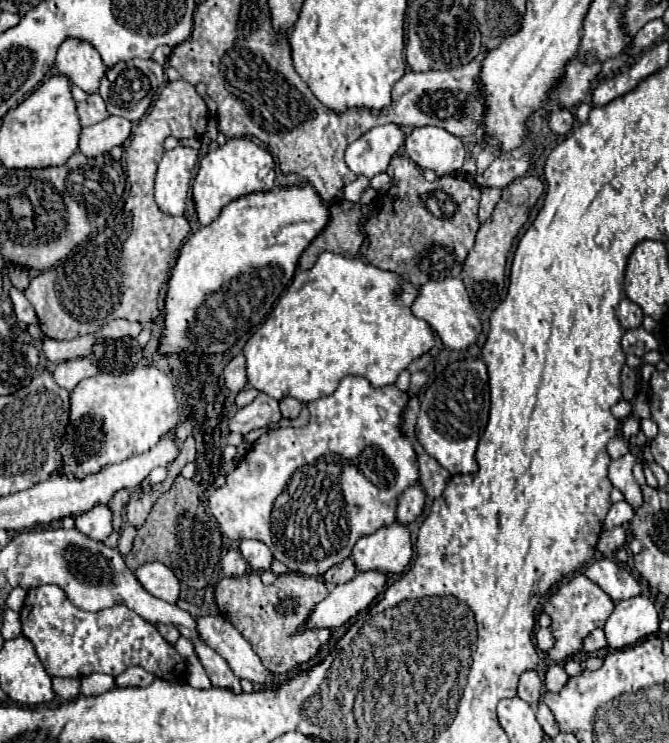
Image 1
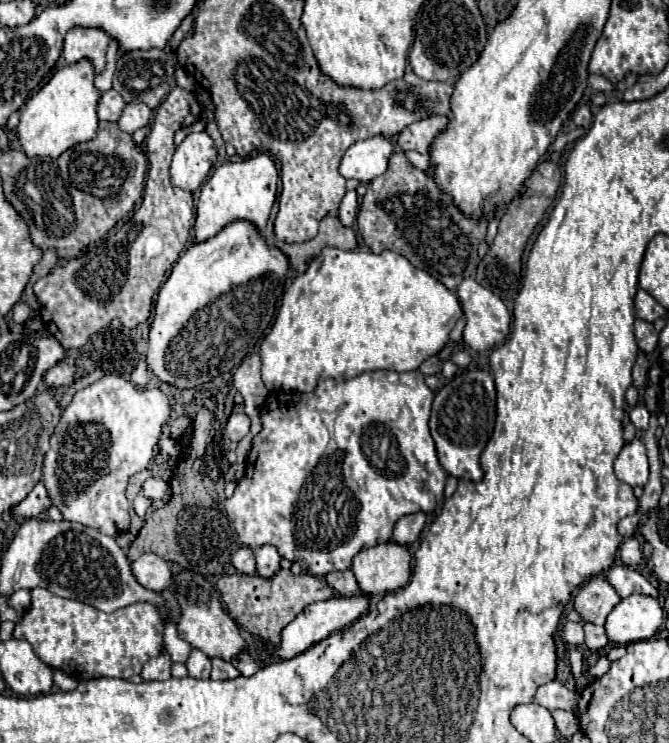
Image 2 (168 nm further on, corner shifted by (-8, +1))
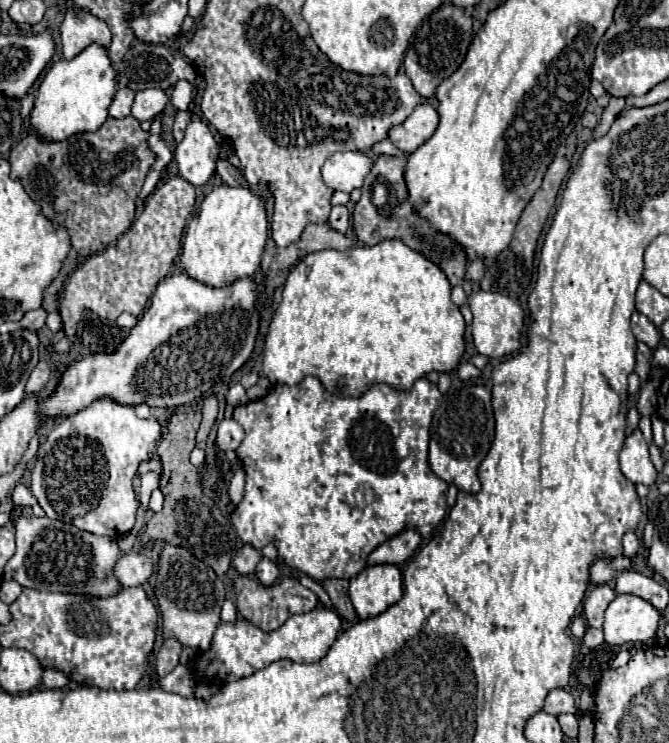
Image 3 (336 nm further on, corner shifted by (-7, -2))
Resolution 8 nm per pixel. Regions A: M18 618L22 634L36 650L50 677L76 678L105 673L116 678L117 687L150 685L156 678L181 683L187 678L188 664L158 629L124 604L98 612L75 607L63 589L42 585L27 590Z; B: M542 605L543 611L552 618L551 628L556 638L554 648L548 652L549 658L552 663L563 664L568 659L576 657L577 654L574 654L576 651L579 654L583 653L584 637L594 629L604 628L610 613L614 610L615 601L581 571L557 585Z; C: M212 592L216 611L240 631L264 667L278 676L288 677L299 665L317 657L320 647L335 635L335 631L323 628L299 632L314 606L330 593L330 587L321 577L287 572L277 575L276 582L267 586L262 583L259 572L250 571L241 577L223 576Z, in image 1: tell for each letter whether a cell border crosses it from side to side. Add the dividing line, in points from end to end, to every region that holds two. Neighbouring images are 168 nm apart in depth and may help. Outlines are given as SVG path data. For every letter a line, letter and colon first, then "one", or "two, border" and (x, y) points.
A: two, border (115, 676), (128, 666), (139, 665), (157, 677)
B: one
C: one

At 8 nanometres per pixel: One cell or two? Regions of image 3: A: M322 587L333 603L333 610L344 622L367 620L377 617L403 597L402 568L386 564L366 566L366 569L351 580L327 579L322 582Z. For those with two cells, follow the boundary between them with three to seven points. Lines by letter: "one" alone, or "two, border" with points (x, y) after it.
A: two, border (350, 580), (347, 590), (348, 597), (358, 619)

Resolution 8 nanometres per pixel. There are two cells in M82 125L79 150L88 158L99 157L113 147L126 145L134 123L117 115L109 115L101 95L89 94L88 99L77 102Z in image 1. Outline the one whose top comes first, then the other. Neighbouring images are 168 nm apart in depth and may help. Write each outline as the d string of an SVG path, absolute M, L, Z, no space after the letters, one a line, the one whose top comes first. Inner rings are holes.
M98 92L89 94L88 99L82 102L77 102L77 112L82 128L100 123L109 116L106 102Z
M109 115L104 121L83 127L80 132L79 150L88 158L99 157L113 147L126 145L134 123L117 115Z

